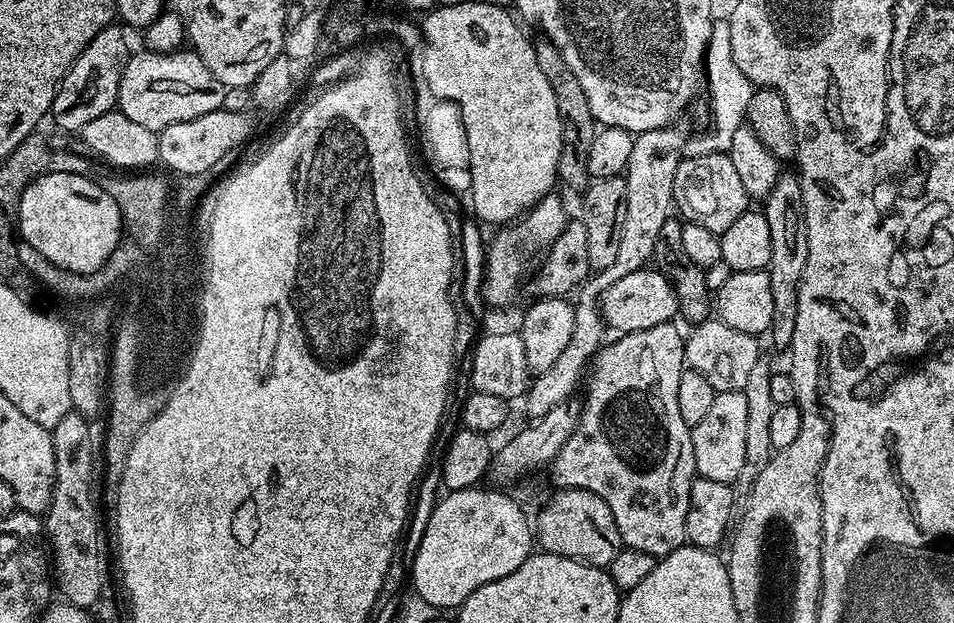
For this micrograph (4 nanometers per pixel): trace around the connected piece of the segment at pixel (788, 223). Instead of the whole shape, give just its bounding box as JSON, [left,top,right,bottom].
[762,174,808,349]

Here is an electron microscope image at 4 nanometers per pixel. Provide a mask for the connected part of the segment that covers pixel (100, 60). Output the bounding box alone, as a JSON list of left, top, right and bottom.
[50,27,130,134]

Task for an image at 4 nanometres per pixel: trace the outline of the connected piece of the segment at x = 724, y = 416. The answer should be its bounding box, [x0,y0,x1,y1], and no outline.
[691,392,746,485]

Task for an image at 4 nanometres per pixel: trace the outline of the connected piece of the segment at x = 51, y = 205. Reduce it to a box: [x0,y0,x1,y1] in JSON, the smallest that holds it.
[18,176,123,272]

